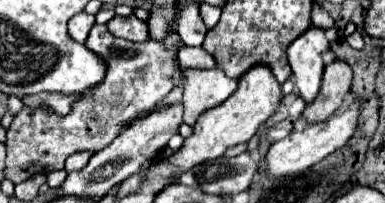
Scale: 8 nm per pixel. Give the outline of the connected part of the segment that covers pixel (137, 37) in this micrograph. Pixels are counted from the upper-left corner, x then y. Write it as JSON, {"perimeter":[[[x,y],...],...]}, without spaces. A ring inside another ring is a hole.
{"perimeter":[[[114,16],[106,26],[110,34],[130,42],[146,42],[150,38],[146,22],[138,20],[136,16]]]}

